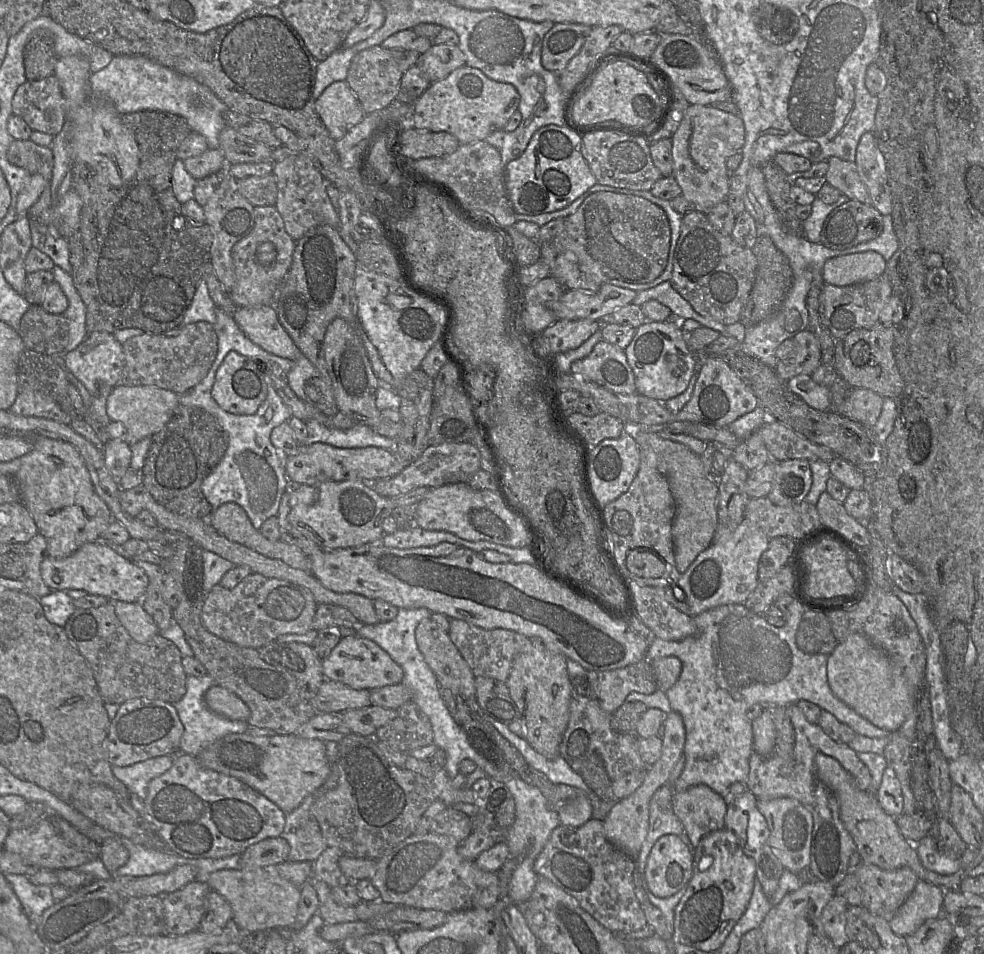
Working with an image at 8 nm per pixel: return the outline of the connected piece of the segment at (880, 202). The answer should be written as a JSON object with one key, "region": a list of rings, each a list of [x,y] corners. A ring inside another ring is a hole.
{"region":[[[873,131],[864,133],[856,149],[855,163],[865,185],[871,205],[883,216],[892,214],[892,197],[888,174]]]}

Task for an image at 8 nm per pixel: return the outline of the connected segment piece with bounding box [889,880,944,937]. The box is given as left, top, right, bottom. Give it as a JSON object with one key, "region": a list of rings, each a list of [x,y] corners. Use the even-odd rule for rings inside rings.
{"region":[[[918,881],[913,892],[889,921],[893,932],[906,937],[925,921],[942,916],[944,890],[925,881]]]}

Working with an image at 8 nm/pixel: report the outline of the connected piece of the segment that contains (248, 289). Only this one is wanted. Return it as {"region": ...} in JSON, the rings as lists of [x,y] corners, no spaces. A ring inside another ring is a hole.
{"region":[[[275,206],[254,207],[254,218],[255,225],[251,233],[232,248],[235,282],[229,297],[236,307],[272,306],[274,294],[291,266],[296,247],[296,241],[286,232]]]}

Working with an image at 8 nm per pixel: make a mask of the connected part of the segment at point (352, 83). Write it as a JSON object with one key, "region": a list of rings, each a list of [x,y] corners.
{"region":[[[380,45],[354,56],[345,81],[356,95],[365,114],[384,109],[395,102],[404,73],[418,63],[420,56],[416,51],[385,49]]]}

